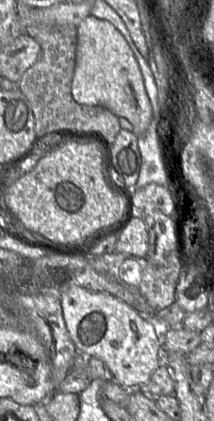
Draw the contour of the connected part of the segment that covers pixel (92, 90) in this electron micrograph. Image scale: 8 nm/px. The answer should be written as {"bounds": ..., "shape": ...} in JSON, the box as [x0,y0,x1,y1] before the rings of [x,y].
{"bounds":[71,16,152,135],"shape":[[[87,16],[77,26],[74,75],[71,82],[73,99],[82,105],[100,106],[118,117],[128,119],[135,135],[143,135],[152,120],[139,64],[124,36],[107,20]]]}

